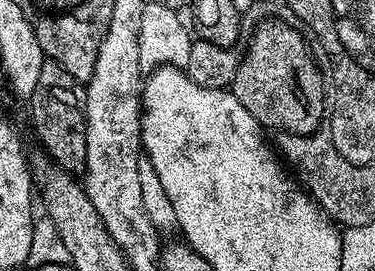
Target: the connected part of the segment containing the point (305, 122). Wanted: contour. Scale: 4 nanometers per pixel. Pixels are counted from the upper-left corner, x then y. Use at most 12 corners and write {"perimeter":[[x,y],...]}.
{"perimeter":[[284,22],[252,34],[232,95],[261,127],[314,134],[326,74]]}

